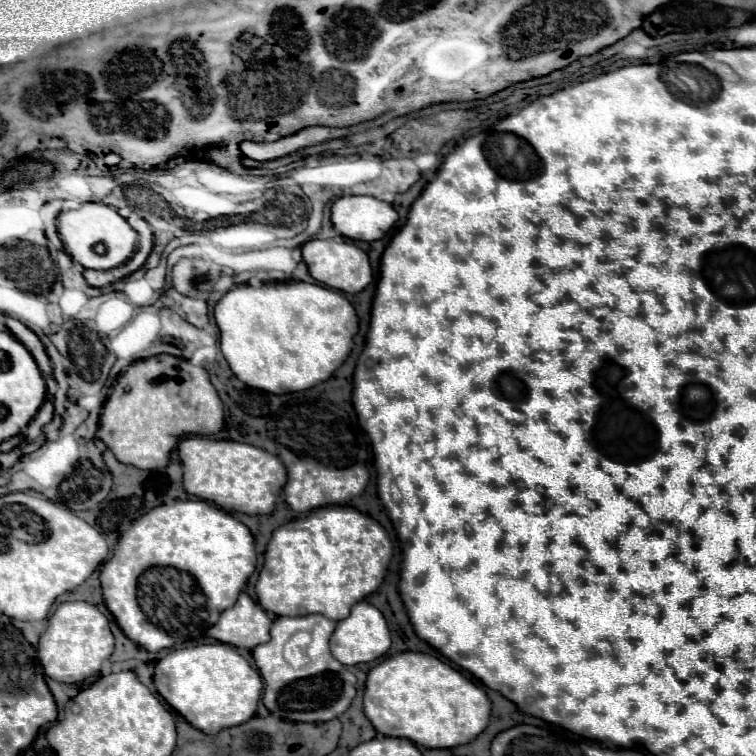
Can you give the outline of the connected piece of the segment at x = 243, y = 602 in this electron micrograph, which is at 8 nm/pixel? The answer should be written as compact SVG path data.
M243 592L235 606L225 610L219 622L209 628L209 636L223 644L253 650L257 644L269 642L271 624L271 616Z

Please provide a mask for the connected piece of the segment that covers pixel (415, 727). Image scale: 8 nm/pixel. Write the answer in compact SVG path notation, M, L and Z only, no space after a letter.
M401 652L373 666L367 672L363 706L379 734L409 738L425 748L453 748L475 740L491 712L491 702L481 688L449 664L421 652Z

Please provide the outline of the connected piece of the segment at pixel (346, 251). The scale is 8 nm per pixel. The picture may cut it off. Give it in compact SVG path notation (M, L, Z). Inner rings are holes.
M309 240L303 246L303 260L309 268L309 274L335 290L347 292L347 294L357 294L361 292L369 282L371 282L371 266L367 254L349 242L335 242L335 240Z

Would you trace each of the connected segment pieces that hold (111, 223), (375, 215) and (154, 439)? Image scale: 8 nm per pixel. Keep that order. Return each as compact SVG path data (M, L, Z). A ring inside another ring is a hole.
M83 204L79 210L61 212L57 218L57 232L63 240L69 256L79 262L83 268L95 270L111 270L119 264L127 262L137 246L137 232L127 224L119 212L107 204Z
M343 196L331 206L333 228L351 240L381 240L395 220L397 212L393 206L373 196Z
M159 354L153 358L133 362L123 374L119 374L117 382L113 384L113 392L107 398L97 430L97 438L101 438L107 448L115 454L115 458L123 464L133 464L137 468L155 470L167 464L167 456L171 448L179 442L185 434L199 434L211 436L223 428L223 402L217 396L217 390L209 382L207 372L201 366L193 366L185 358L177 358L171 354Z

